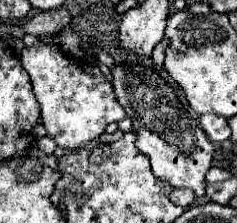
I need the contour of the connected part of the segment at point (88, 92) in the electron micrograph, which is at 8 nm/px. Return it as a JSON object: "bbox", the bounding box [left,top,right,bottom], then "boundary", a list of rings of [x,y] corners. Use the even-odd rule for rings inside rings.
{"bbox":[19,42,127,150],"boundary":[[[37,42],[19,54],[23,68],[31,76],[35,98],[41,106],[41,120],[47,136],[63,150],[77,150],[97,140],[111,122],[121,122],[127,114],[113,94],[113,86],[101,68],[89,60],[69,60],[55,46]]]}

